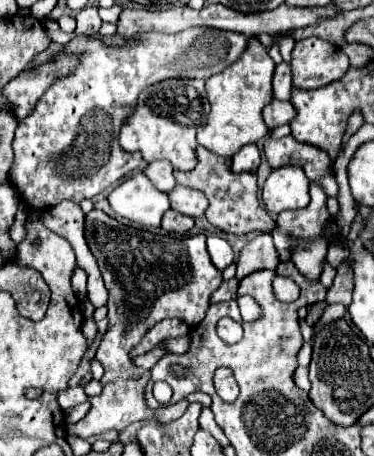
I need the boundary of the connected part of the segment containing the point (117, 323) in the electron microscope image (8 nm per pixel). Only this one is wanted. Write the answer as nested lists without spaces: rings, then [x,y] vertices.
[[[100,209],[86,215],[86,243],[98,261],[106,289],[108,289],[108,331],[96,351],[96,359],[104,367],[102,393],[90,397],[88,415],[70,425],[68,431],[78,437],[92,437],[110,429],[124,431],[128,425],[156,419],[170,423],[184,415],[189,402],[184,399],[164,411],[152,411],[142,403],[142,389],[148,383],[148,371],[140,369],[130,359],[130,349],[162,319],[178,317],[196,327],[208,309],[210,295],[220,287],[222,273],[212,265],[206,251],[206,235],[170,237],[150,233],[132,225],[122,225]]]

